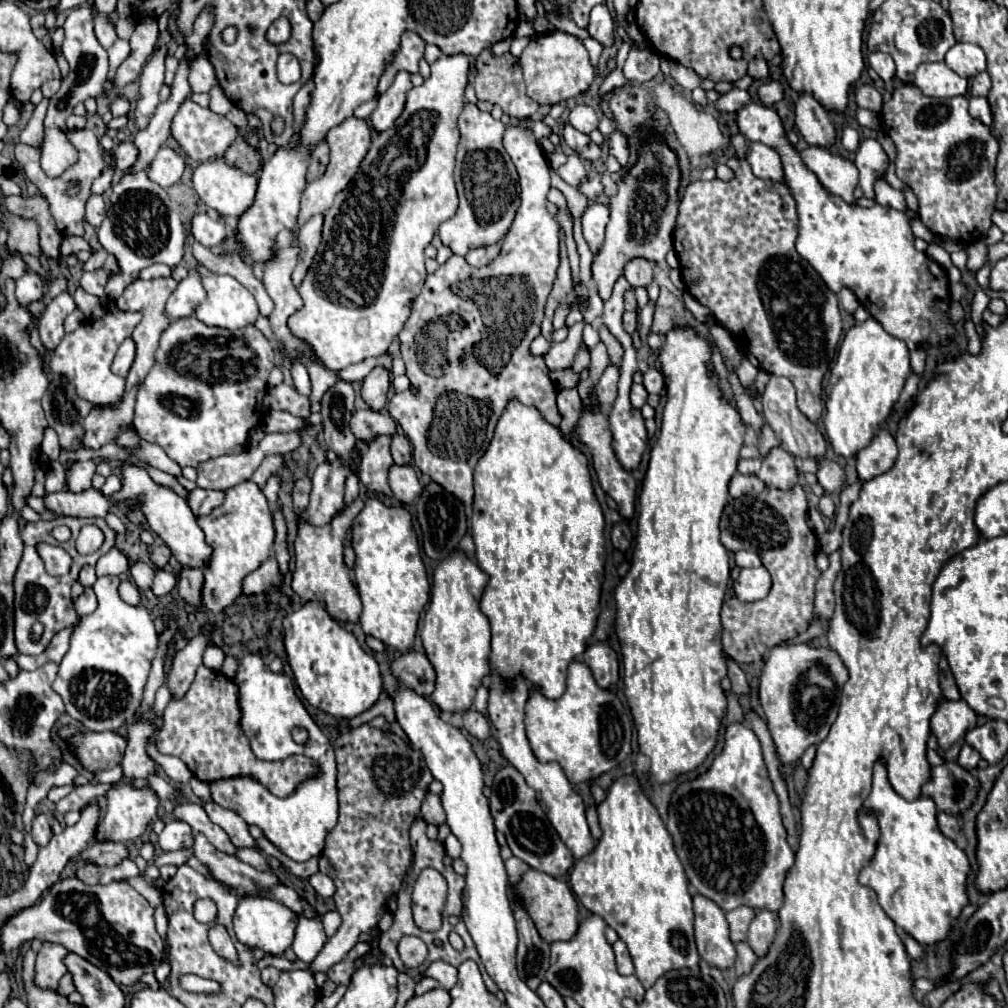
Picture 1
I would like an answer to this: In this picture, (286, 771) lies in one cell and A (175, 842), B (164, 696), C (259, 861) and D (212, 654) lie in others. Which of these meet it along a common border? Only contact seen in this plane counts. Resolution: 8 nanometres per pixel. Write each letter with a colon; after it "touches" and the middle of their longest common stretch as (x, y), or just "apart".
A: apart
B: touches (166, 707)
C: apart
D: touches (211, 668)

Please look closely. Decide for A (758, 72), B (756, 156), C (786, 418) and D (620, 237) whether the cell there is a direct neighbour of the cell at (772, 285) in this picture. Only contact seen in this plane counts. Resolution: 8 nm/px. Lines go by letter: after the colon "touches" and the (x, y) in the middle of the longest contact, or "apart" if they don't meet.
A: apart
B: touches (758, 176)
C: touches (795, 396)
D: touches (675, 223)

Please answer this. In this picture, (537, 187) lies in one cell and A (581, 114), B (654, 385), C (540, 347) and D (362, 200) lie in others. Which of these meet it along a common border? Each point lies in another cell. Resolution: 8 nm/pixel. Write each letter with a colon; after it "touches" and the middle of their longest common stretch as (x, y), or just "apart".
A: apart
B: apart
C: touches (530, 352)
D: touches (410, 306)

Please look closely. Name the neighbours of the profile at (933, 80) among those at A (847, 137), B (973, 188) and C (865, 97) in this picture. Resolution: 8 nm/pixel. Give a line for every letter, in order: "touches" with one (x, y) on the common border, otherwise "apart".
A: apart
B: touches (936, 97)
C: apart

